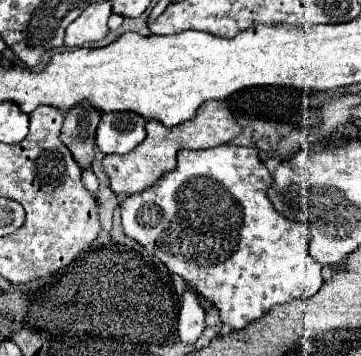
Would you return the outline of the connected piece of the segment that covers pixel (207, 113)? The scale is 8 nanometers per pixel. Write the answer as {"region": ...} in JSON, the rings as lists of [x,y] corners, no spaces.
{"region":[[[208,101],[198,109],[198,115],[194,119],[180,123],[178,127],[162,127],[162,123],[148,121],[146,139],[138,147],[134,147],[134,151],[126,153],[126,155],[106,155],[102,159],[102,167],[110,179],[110,189],[114,193],[120,193],[122,197],[128,197],[128,195],[138,193],[144,187],[152,185],[164,173],[172,171],[176,153],[180,149],[184,149],[184,147],[186,149],[208,149],[214,145],[230,143],[240,133],[242,133],[242,127],[238,125],[230,107],[224,101]]]}

